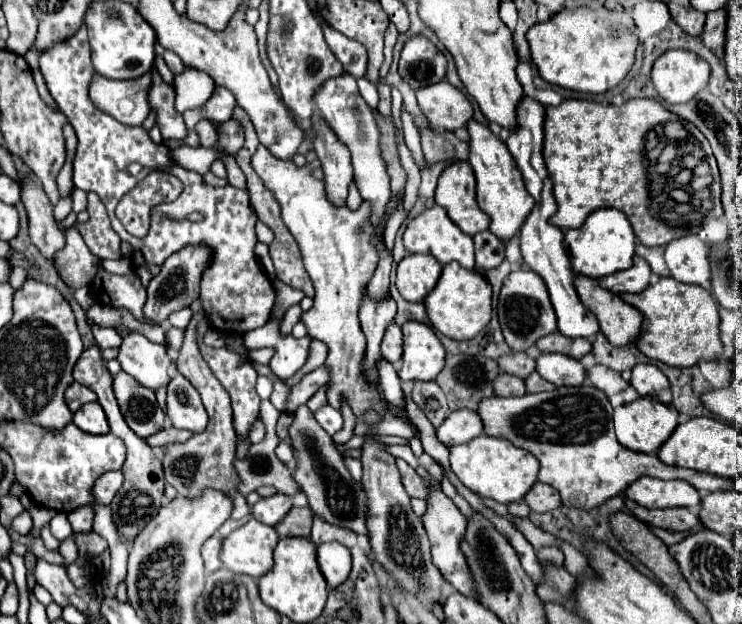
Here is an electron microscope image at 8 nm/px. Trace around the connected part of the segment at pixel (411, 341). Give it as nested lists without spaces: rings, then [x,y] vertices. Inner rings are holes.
[[[422,322],[402,324],[404,354],[398,368],[400,380],[434,380],[444,368],[444,346],[434,330]]]

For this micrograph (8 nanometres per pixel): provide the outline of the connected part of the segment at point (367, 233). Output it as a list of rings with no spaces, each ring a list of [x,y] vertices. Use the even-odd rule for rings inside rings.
[[[260,146],[254,154],[252,166],[262,178],[264,186],[272,190],[280,202],[282,220],[296,238],[304,268],[314,282],[314,306],[302,314],[302,322],[312,338],[322,340],[328,346],[328,356],[324,362],[324,366],[330,370],[326,384],[328,404],[340,410],[342,402],[346,402],[356,418],[362,418],[366,410],[380,410],[386,404],[382,392],[374,390],[374,386],[362,378],[366,338],[358,322],[358,306],[362,298],[360,290],[370,282],[378,264],[378,252],[370,244],[374,234],[374,228],[368,222],[370,204],[362,202],[358,212],[350,212],[346,206],[332,206],[324,194],[324,182],[312,176],[310,166],[298,168],[292,160],[274,158],[264,146]]]

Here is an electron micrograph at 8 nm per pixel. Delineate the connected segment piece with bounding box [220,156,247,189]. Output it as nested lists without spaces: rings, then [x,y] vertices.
[[[221,156],[220,159],[226,166],[228,183],[240,189],[247,189],[246,178],[236,160],[231,156]]]

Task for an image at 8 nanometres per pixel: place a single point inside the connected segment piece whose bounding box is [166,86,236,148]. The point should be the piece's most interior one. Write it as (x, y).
(219, 108)

